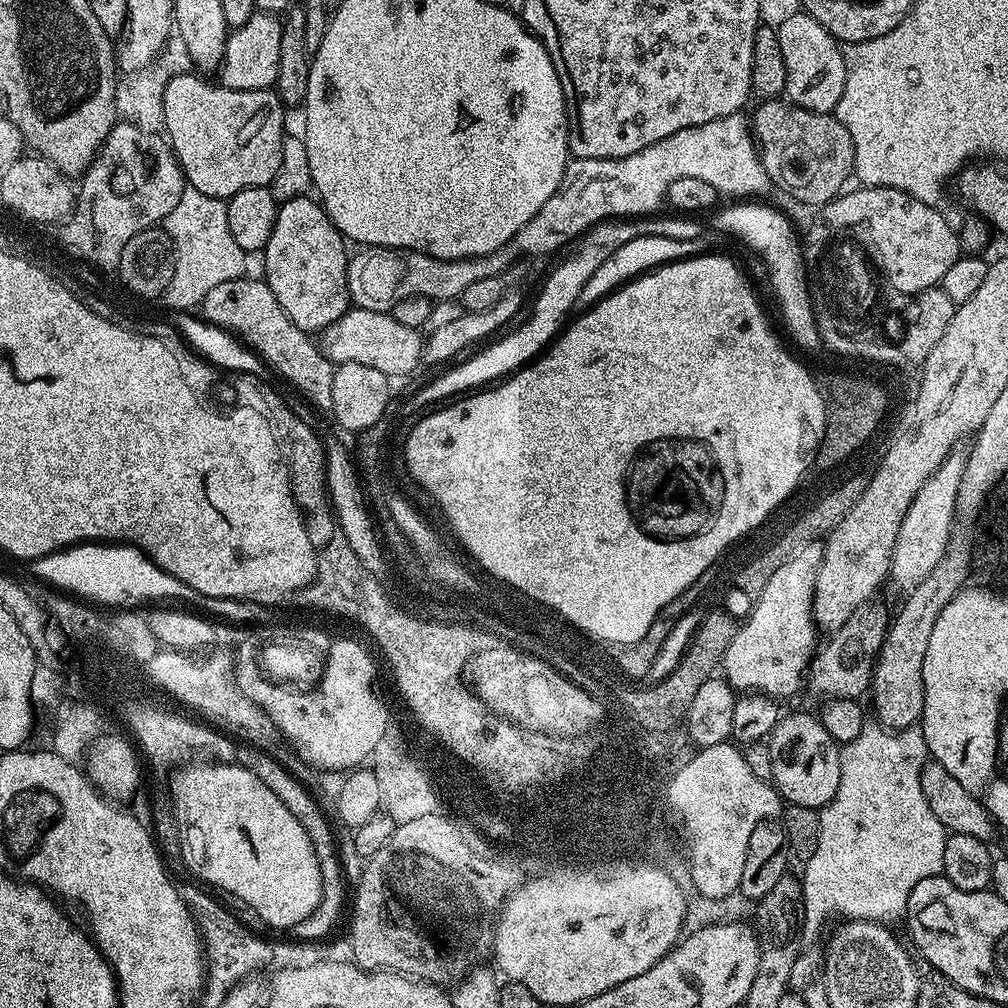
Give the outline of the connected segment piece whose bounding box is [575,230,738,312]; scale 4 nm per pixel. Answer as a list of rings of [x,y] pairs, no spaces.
[[[708,230],[695,236],[692,240],[675,240],[674,238],[662,238],[661,236],[643,236],[634,242],[626,242],[613,256],[606,258],[586,286],[582,287],[581,294],[575,304],[575,311],[590,310],[594,306],[602,305],[602,292],[606,292],[616,282],[624,280],[626,276],[632,276],[634,272],[648,266],[648,280],[652,276],[660,276],[664,268],[676,268],[676,264],[692,264],[692,260],[728,260],[728,264],[738,263],[737,241],[731,236],[720,235],[716,231]]]

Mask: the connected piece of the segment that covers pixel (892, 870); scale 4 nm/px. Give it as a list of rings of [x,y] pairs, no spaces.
[[[879,722],[865,723],[862,734],[840,753],[842,778],[838,794],[826,807],[819,809],[820,837],[813,856],[803,865],[802,923],[798,933],[805,945],[812,946],[820,936],[820,927],[831,916],[848,920],[892,922],[908,911],[910,890],[924,878],[944,871],[944,851],[949,833],[930,811],[926,794],[922,794],[922,772],[929,759],[923,727],[899,729],[898,734]]]

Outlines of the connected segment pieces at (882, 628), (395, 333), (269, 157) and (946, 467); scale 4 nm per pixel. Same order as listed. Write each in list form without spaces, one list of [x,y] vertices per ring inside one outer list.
[[[869,602],[858,606],[850,618],[836,632],[831,633],[828,645],[812,657],[806,673],[806,688],[816,696],[828,700],[860,700],[869,691],[874,661],[884,645],[884,636],[890,623],[890,611],[884,604]]]
[[[352,306],[342,318],[338,318],[338,322],[326,326],[323,332],[319,333],[318,347],[333,365],[358,362],[358,366],[374,366],[374,370],[382,370],[382,374],[396,378],[396,376],[408,376],[416,367],[421,367],[425,337],[420,335],[417,329],[402,326],[402,322],[395,320],[389,313]]]
[[[169,75],[165,82],[163,131],[184,172],[187,187],[226,202],[247,188],[268,188],[271,185],[282,162],[286,105],[272,88],[234,90],[213,84],[204,80],[188,80],[184,84],[182,77]]]
[[[945,460],[944,465],[924,483],[922,490],[918,490],[918,494],[912,499],[912,505],[904,516],[896,539],[890,573],[891,583],[896,583],[903,590],[917,588],[946,554],[948,542],[954,535],[952,520],[957,517],[956,498],[965,461]]]

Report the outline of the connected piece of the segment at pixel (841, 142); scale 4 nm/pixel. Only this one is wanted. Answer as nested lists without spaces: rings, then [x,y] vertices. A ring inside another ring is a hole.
[[[783,99],[766,100],[757,103],[756,113],[751,113],[750,127],[753,137],[760,149],[760,161],[766,170],[769,181],[773,185],[781,184],[788,196],[801,200],[804,204],[824,206],[830,200],[836,199],[845,191],[848,176],[853,175],[856,155],[854,142],[850,138],[850,130],[842,126],[835,114],[827,112],[811,112],[805,108],[797,108],[791,102]]]

